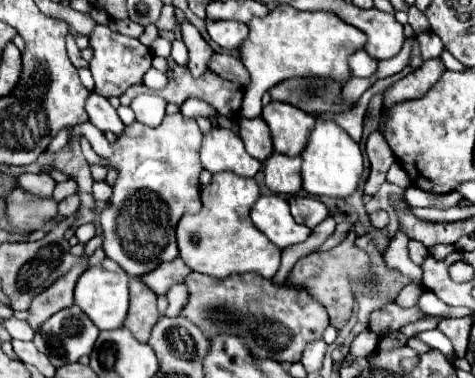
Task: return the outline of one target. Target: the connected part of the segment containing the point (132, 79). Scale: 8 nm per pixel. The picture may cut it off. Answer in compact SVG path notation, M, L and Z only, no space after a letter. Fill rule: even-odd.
M96 24L96 28L90 32L88 40L90 40L90 48L94 52L94 56L90 60L90 72L92 72L94 82L96 82L94 90L98 94L102 94L104 98L120 96L128 86L140 84L144 72L148 68L152 68L152 54L150 54L150 50L144 44L140 44L136 38L116 34L108 26Z

